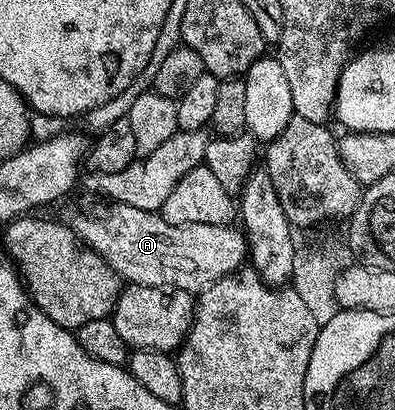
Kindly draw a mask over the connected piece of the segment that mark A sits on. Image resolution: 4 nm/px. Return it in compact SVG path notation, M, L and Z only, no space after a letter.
M114 204L112 208L110 213L102 217L77 213L71 220L71 227L85 244L90 245L117 272L122 282L156 289L181 289L185 293L197 295L246 264L244 232L240 228L233 229L232 224L172 225L157 211L143 211L139 207L119 204Z

